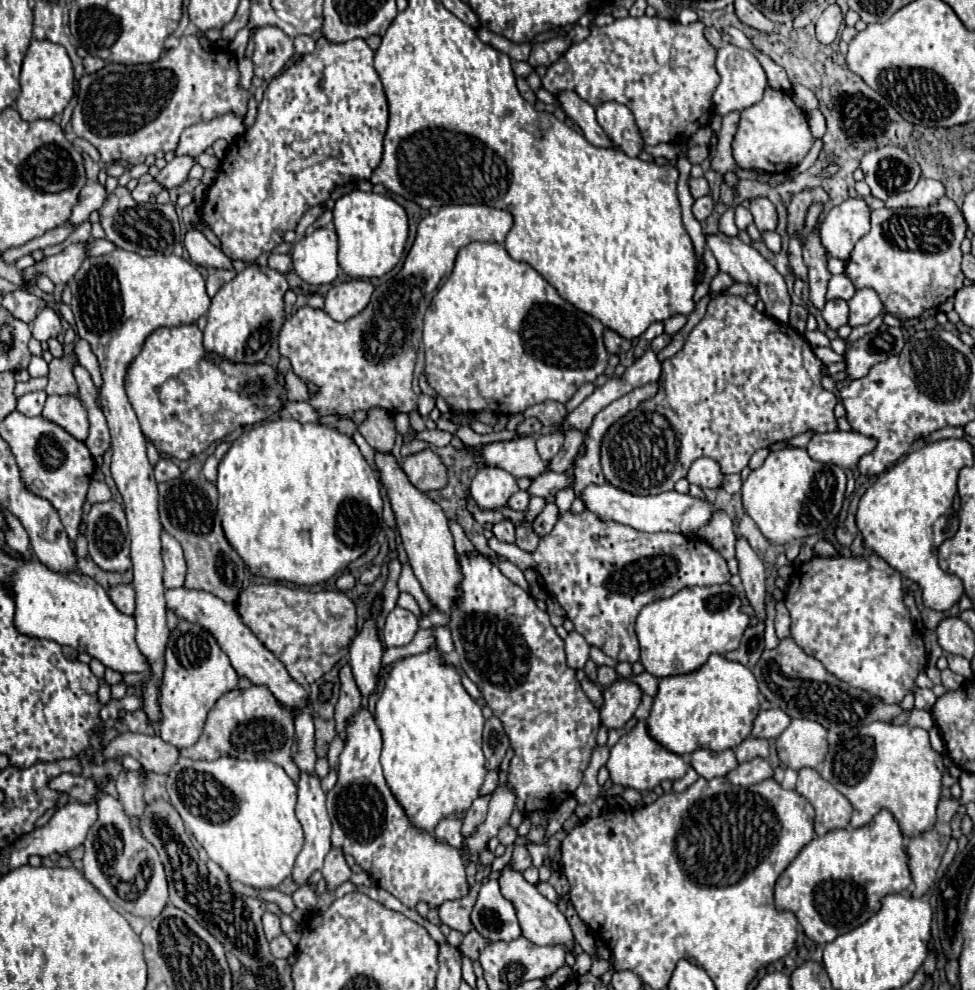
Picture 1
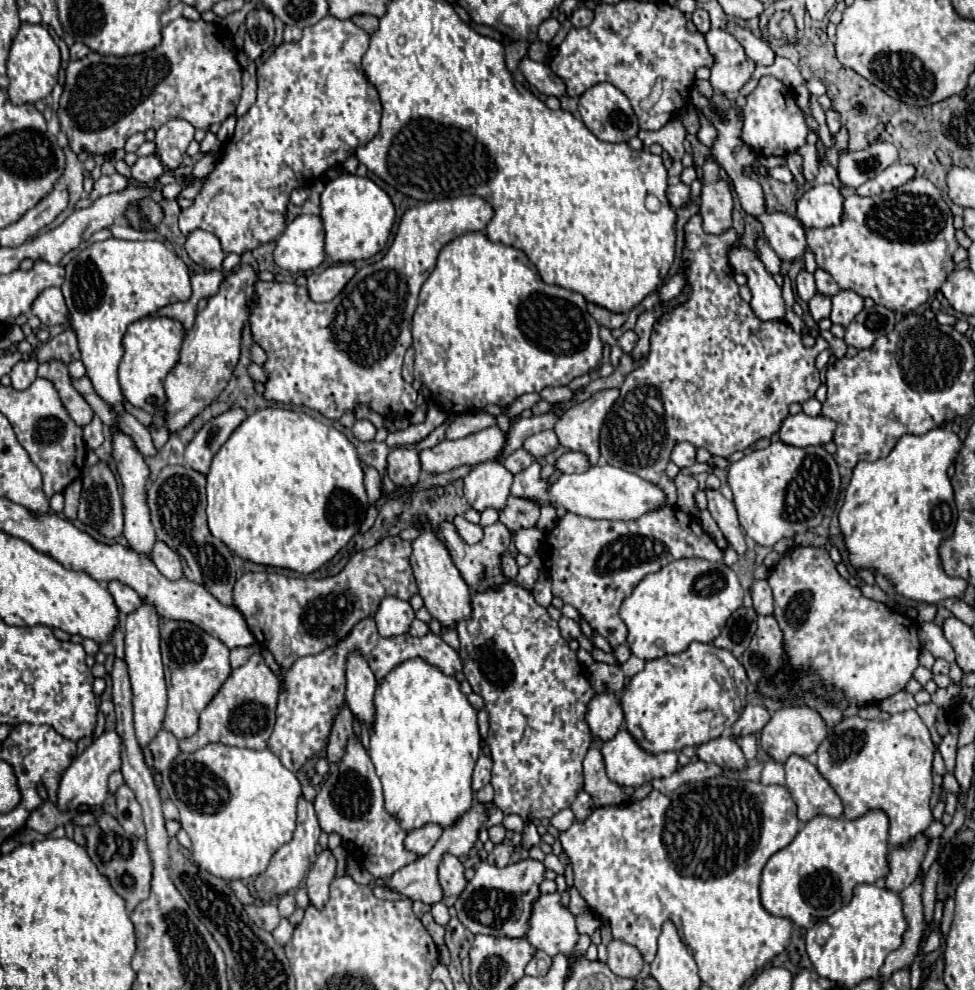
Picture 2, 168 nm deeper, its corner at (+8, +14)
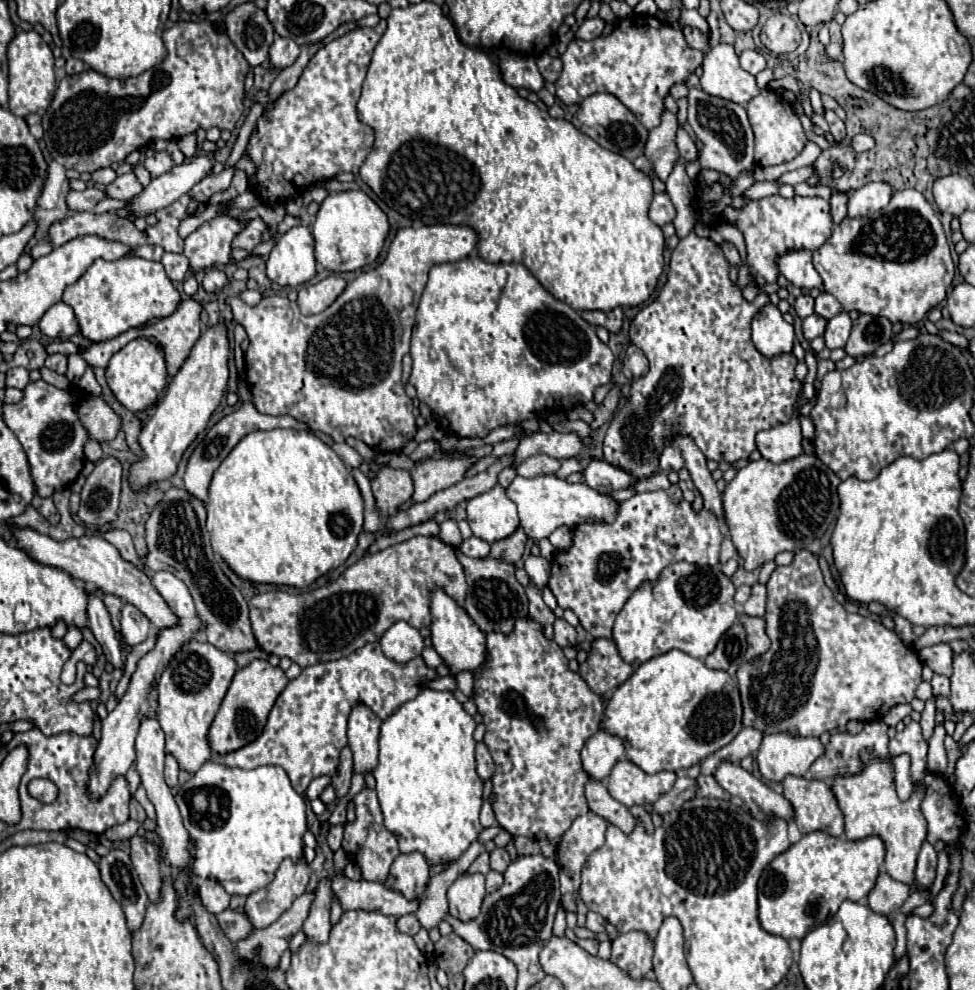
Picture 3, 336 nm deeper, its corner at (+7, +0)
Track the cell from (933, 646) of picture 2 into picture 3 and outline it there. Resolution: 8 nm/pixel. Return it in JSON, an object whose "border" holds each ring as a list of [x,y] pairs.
{"border":[[[937,644],[931,648],[921,648],[919,658],[923,664],[927,664],[935,674],[951,676],[953,672],[953,650],[949,644]]]}

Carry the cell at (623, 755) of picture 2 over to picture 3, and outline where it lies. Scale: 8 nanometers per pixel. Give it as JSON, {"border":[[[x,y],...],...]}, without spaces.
{"border":[[[621,760],[613,766],[607,778],[609,794],[623,806],[645,806],[653,804],[661,794],[669,792],[675,784],[675,772],[659,772],[655,776],[645,774],[629,760]]]}

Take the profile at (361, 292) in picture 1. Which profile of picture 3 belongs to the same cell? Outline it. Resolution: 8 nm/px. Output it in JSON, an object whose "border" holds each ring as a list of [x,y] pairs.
{"border":[[[331,274],[317,284],[301,286],[299,296],[297,296],[297,306],[301,314],[307,316],[307,314],[323,312],[329,304],[333,304],[333,300],[343,292],[345,286],[347,282],[337,274]]]}

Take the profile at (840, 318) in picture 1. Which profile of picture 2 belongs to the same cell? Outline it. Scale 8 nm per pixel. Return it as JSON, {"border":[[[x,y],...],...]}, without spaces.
{"border":[[[816,294],[816,296],[808,302],[808,306],[810,306],[812,318],[818,322],[818,320],[830,316],[830,310],[832,310],[832,298],[830,298],[830,296],[824,296],[824,294]]]}

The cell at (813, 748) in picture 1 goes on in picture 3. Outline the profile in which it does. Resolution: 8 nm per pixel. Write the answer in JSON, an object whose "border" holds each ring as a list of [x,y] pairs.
{"border":[[[781,732],[777,736],[765,736],[763,738],[755,760],[757,760],[759,772],[763,774],[763,778],[773,780],[773,782],[781,782],[789,774],[805,776],[809,766],[817,760],[817,756],[821,756],[823,750],[825,748],[823,748],[819,738],[799,738],[799,736],[789,736],[787,732]]]}

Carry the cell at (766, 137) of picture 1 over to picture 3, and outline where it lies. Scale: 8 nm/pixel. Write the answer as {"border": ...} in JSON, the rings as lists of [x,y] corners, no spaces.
{"border":[[[765,88],[759,96],[755,96],[747,104],[747,114],[749,122],[755,132],[755,164],[757,166],[775,166],[793,160],[795,156],[801,154],[801,150],[807,144],[807,136],[803,132],[803,126],[793,112],[791,104],[785,102],[777,92]]]}

